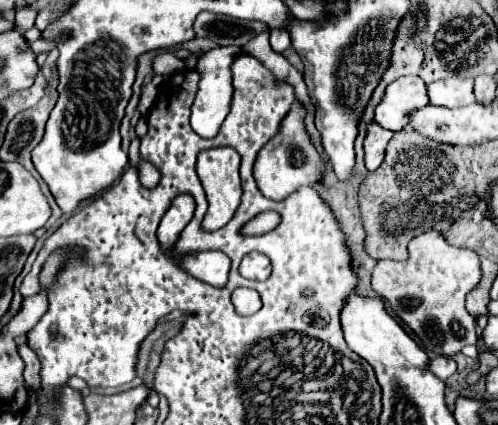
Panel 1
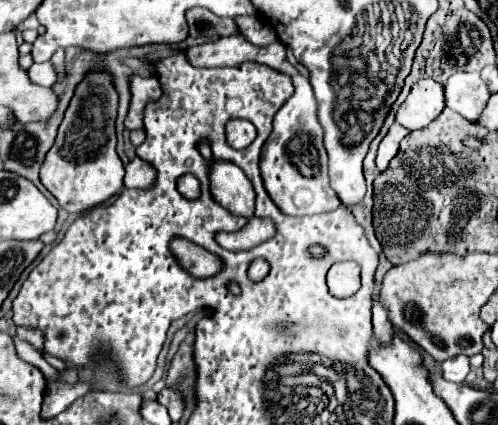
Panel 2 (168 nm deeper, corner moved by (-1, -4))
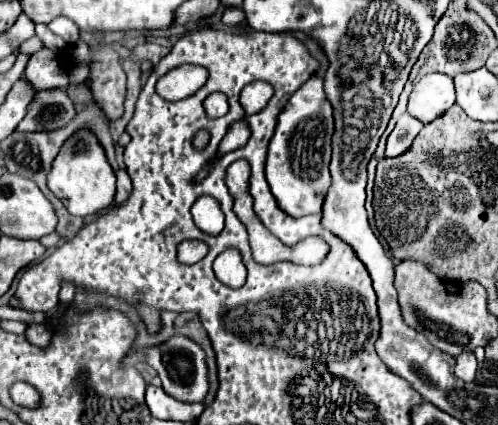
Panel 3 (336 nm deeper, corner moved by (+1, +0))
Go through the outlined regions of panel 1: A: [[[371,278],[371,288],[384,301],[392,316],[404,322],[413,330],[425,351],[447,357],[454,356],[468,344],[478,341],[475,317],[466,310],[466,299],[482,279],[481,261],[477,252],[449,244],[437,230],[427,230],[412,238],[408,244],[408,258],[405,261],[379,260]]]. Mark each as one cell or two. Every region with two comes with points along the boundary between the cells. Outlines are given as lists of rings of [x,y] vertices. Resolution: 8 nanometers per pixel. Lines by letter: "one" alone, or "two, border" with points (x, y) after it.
A: one

